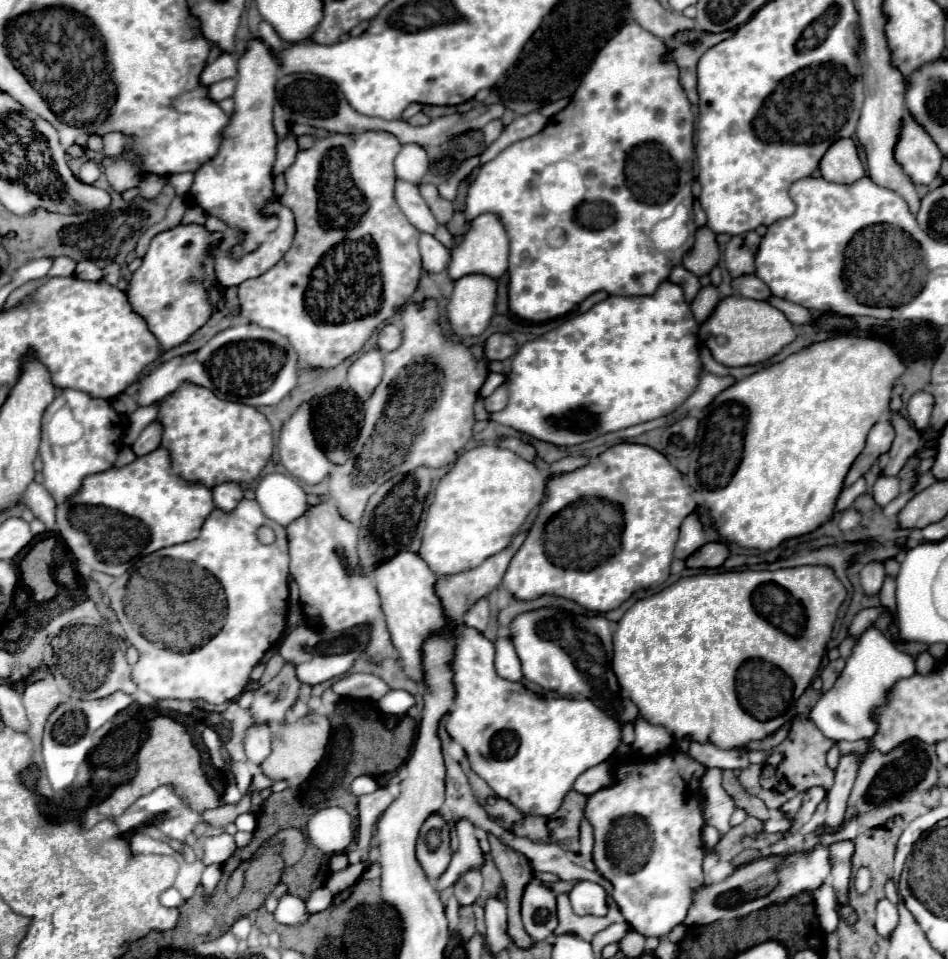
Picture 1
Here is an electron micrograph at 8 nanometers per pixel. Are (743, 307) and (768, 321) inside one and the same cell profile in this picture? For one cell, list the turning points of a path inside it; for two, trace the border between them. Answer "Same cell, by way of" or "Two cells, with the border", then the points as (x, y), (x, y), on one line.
Same cell, by way of (754, 319)

